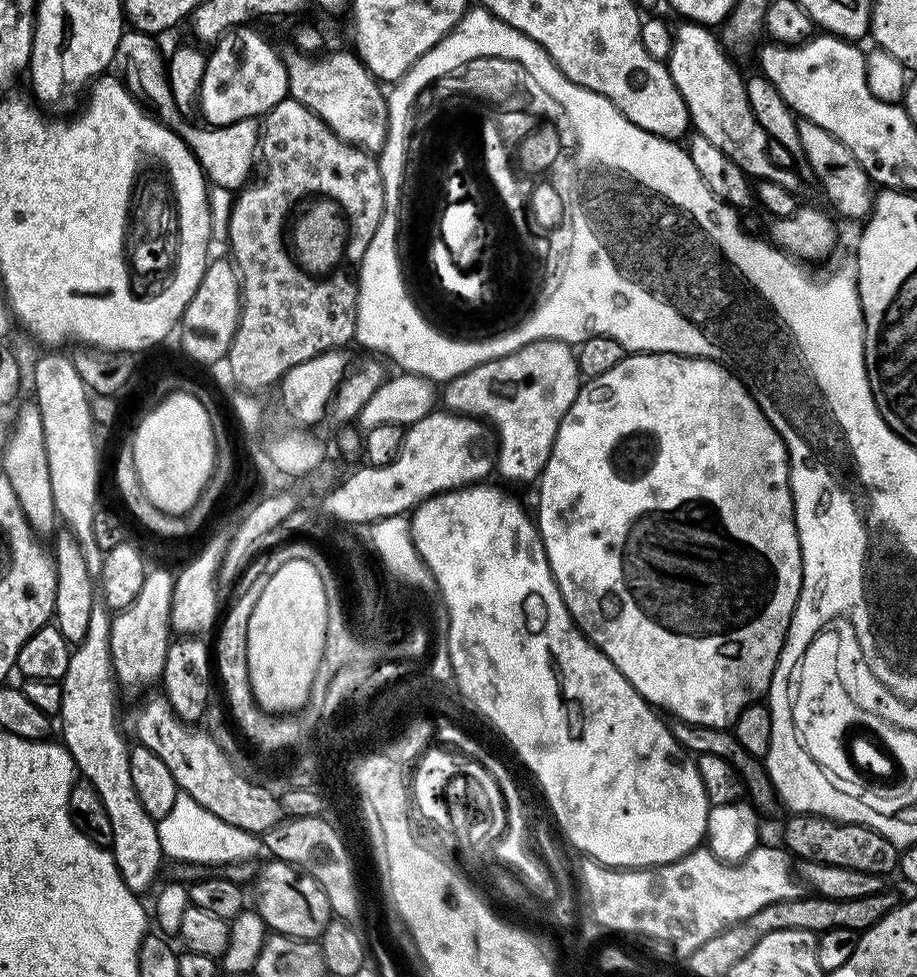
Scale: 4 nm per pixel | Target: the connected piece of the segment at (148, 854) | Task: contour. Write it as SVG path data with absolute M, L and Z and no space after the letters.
M96 606L92 609L89 628L85 638L72 648L70 666L66 666L66 674L60 684L62 690L62 706L58 713L58 732L61 732L62 743L72 755L76 763L76 771L83 779L88 780L94 790L106 805L106 814L110 814L110 826L114 826L114 838L110 851L126 886L137 894L145 894L152 888L156 875L160 872L160 863L165 863L162 842L159 841L157 821L150 814L146 814L146 806L138 799L138 790L134 790L134 778L130 778L130 744L124 741L124 732L120 729L120 716L116 713L116 688L118 681L116 672L112 668L112 655L110 654L110 612L107 607Z

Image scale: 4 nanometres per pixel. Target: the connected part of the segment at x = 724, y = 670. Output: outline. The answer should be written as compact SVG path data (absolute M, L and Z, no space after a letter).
M676 352L625 354L622 362L618 362L618 366L606 370L606 374L598 374L587 382L581 383L570 410L564 415L558 426L558 434L554 438L552 453L538 481L538 487L540 487L538 527L540 537L544 540L544 549L546 550L546 558L550 562L550 570L554 574L556 585L560 587L560 593L566 602L566 610L571 614L572 621L580 627L584 637L604 652L606 658L610 658L610 662L614 662L614 666L618 666L618 670L628 679L630 686L634 686L634 690L638 690L638 694L644 697L647 703L657 709L665 708L666 711L673 712L671 715L677 720L685 720L688 724L697 724L698 726L731 729L745 706L759 701L767 693L768 687L772 685L772 675L776 669L780 652L784 648L784 640L788 636L788 627L792 621L802 586L800 539L796 533L796 511L792 505L792 485L788 482L789 471L788 451L784 445L784 439L776 433L774 426L768 421L760 405L756 403L756 397L744 385L744 381L739 380L736 373L725 367L723 363L705 360L702 356L679 356Z

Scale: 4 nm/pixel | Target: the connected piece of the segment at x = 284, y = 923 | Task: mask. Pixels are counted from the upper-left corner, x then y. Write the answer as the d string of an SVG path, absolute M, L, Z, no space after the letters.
M275 858L269 859L267 862L269 864L261 872L259 869L254 876L255 911L267 922L273 933L319 941L326 926L331 924L334 919L326 890L322 890L322 886L316 879L309 876L307 872L300 871L294 864L287 864Z

